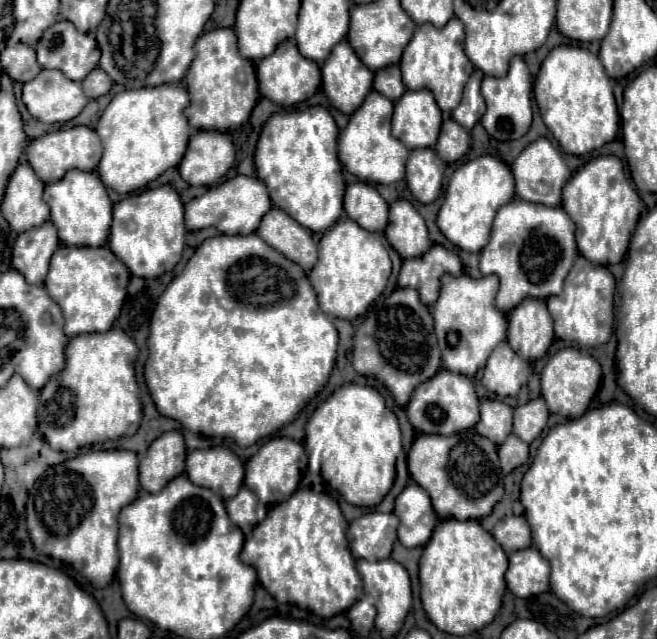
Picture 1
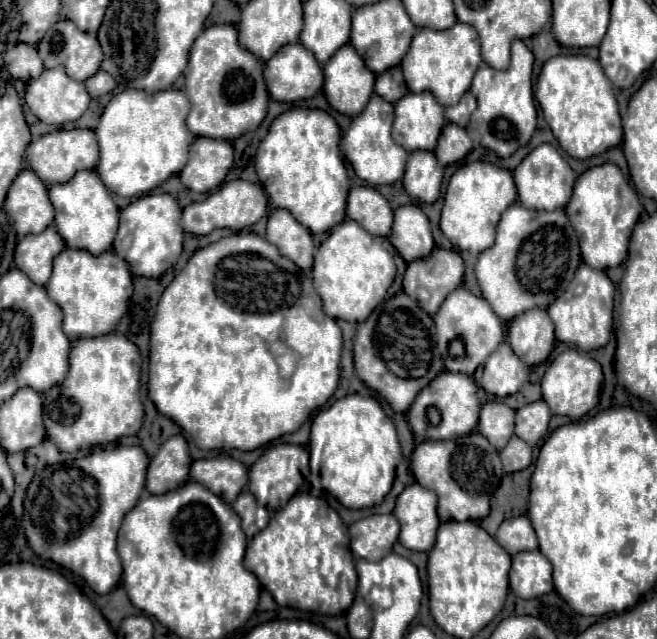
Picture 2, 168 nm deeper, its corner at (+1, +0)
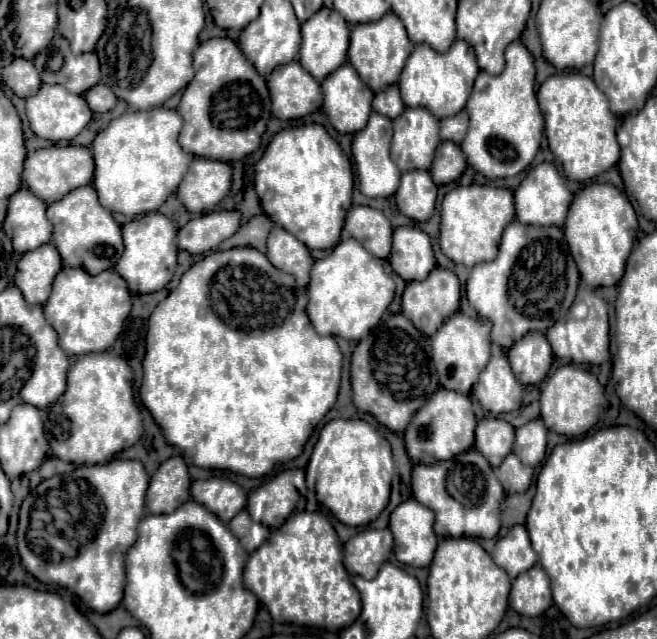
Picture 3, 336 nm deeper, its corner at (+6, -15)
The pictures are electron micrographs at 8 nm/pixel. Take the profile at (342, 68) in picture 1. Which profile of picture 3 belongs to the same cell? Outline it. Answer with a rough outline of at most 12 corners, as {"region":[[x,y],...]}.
{"region":[[344,62],[322,82],[322,110],[342,134],[368,122],[374,92]]}

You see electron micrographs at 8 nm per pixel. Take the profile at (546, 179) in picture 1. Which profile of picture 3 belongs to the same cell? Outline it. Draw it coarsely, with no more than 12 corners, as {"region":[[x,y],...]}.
{"region":[[552,162],[514,190],[516,220],[564,226],[572,192]]}

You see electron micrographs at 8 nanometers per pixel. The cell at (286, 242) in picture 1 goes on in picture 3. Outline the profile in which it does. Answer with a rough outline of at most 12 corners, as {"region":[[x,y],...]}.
{"region":[[288,230],[268,234],[268,260],[306,286],[314,264]]}

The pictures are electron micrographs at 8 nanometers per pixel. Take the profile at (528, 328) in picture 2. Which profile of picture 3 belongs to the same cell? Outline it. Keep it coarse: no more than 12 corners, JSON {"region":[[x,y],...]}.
{"region":[[528,332],[508,350],[522,384],[538,384],[552,364],[542,332]]}

